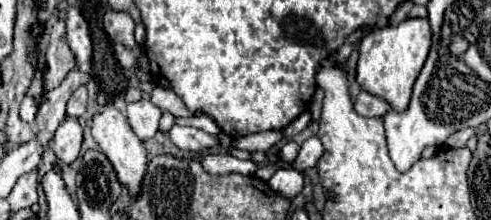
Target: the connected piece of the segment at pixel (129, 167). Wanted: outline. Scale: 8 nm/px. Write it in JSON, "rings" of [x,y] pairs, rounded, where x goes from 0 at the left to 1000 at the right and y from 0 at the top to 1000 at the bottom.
{"rings":[[[222,468],[214,477],[210,514],[198,514],[189,532],[189,632],[198,641],[206,686],[218,705],[222,741],[230,750],[230,768],[238,786],[238,814],[263,868],[267,914],[275,914],[279,877],[287,877],[287,823],[291,823],[295,768],[299,768],[299,686],[291,668],[291,641],[271,605],[271,586],[263,586],[259,541]]]}

